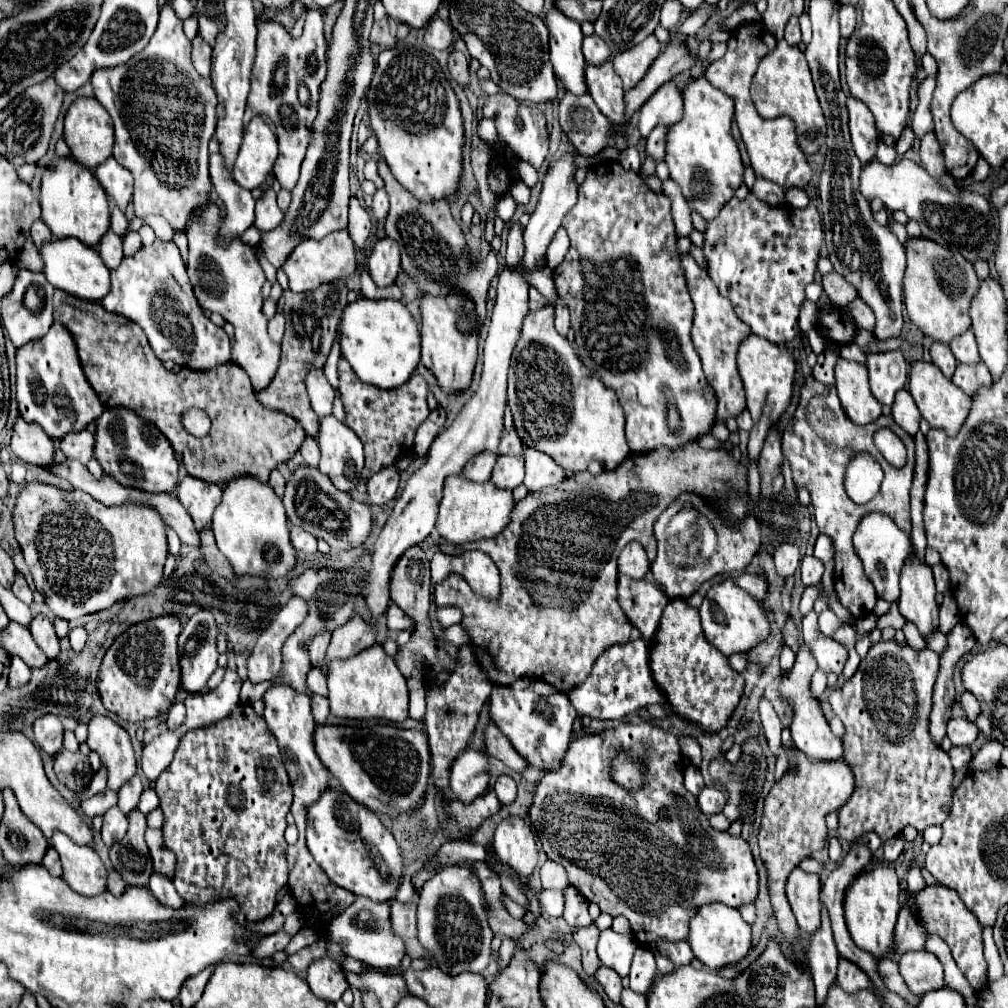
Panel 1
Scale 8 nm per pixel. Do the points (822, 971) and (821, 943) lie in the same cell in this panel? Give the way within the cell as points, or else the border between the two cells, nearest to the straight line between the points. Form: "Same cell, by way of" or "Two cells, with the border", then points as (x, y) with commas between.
Same cell, by way of (818, 957)

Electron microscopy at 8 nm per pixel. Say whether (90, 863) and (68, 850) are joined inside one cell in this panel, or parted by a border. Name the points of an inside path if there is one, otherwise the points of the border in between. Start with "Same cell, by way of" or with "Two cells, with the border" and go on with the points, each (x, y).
Same cell, by way of (82, 855)

